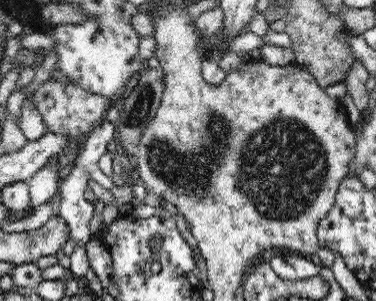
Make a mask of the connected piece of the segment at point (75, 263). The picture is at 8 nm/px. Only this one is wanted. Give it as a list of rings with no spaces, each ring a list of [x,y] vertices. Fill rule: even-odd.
[[[107,120],[101,121],[97,124],[93,131],[90,132],[86,143],[83,145],[84,149],[78,154],[78,157],[73,163],[73,167],[67,170],[63,181],[60,183],[58,193],[61,196],[60,208],[62,219],[69,228],[69,238],[77,242],[74,252],[70,255],[70,267],[69,271],[72,273],[73,278],[83,277],[85,273],[89,271],[89,262],[87,262],[87,256],[85,255],[84,245],[85,242],[91,237],[91,231],[89,231],[89,225],[93,221],[94,215],[96,215],[95,204],[87,201],[84,197],[84,190],[88,187],[88,181],[91,178],[91,171],[98,169],[98,162],[101,156],[105,153],[105,146],[107,143],[113,141],[113,135],[115,135],[116,127],[114,123]]]

